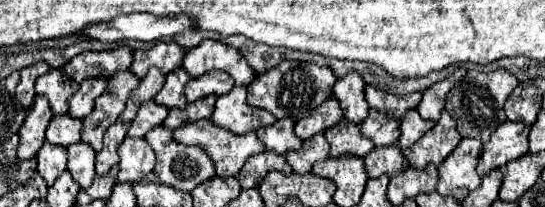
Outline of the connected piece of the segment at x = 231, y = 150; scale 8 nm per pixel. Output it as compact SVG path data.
M211 119L183 125L181 129L175 129L173 135L179 143L203 147L211 155L215 163L215 173L219 177L237 175L247 157L265 151L265 145L261 145L255 131L249 131L245 135L229 133L213 125Z

